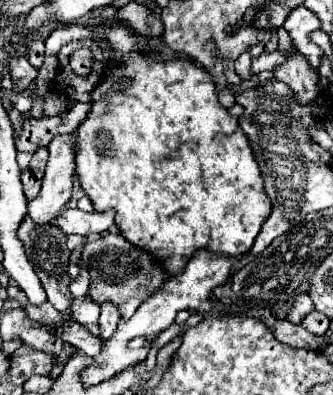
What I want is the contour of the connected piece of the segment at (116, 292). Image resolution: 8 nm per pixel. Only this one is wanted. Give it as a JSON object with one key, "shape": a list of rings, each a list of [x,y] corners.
{"shape":[[[108,233],[98,241],[86,243],[82,251],[82,261],[88,263],[88,273],[90,273],[88,293],[92,301],[98,305],[102,305],[102,301],[110,301],[112,305],[118,307],[122,319],[130,319],[138,309],[138,305],[142,305],[142,301],[146,301],[150,293],[156,293],[168,281],[162,261],[146,249],[138,249],[122,235]]]}

